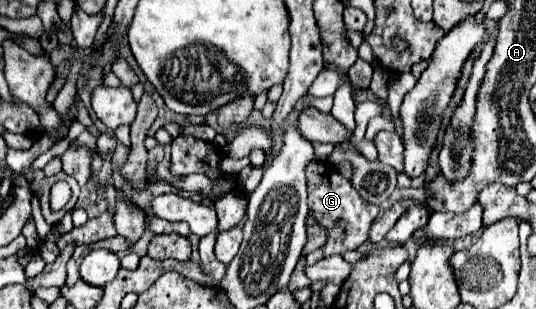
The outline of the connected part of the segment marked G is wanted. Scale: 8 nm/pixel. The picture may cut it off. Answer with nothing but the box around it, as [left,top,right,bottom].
[306,162,380,264]

